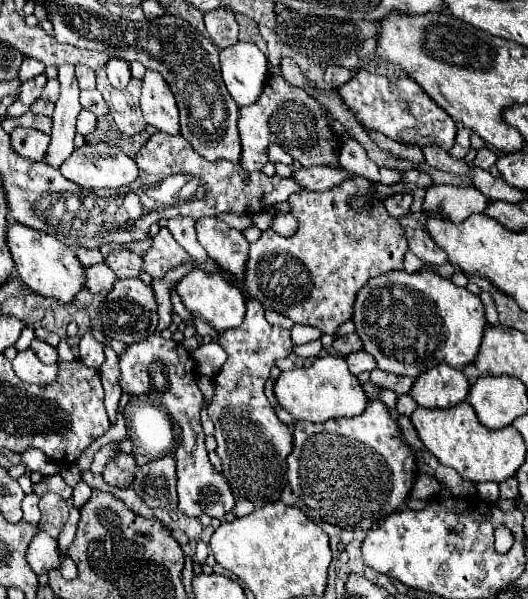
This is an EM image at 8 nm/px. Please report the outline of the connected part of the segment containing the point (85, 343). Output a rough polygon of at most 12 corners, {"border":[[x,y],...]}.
{"border":[[90,331],[80,337],[80,359],[98,369],[104,347]]}

